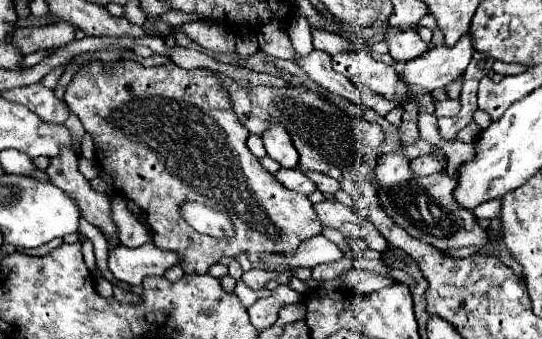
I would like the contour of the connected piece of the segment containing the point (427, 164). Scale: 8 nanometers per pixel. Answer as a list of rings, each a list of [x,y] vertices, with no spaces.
[[[420,156],[416,160],[412,160],[412,170],[418,174],[418,176],[430,176],[434,172],[442,172],[448,164],[448,158],[446,156]]]

